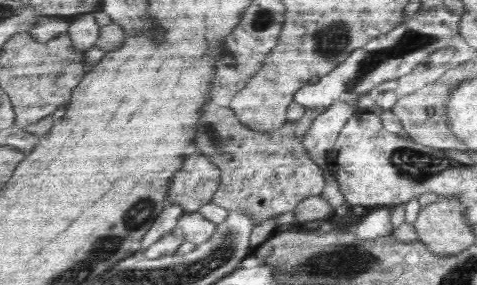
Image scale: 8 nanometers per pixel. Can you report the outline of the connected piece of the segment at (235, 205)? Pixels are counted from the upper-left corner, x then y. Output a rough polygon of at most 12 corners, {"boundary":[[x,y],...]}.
{"boundary":[[209,102],[195,144],[220,170],[212,202],[253,223],[325,186],[302,140],[317,111],[249,129]]}

